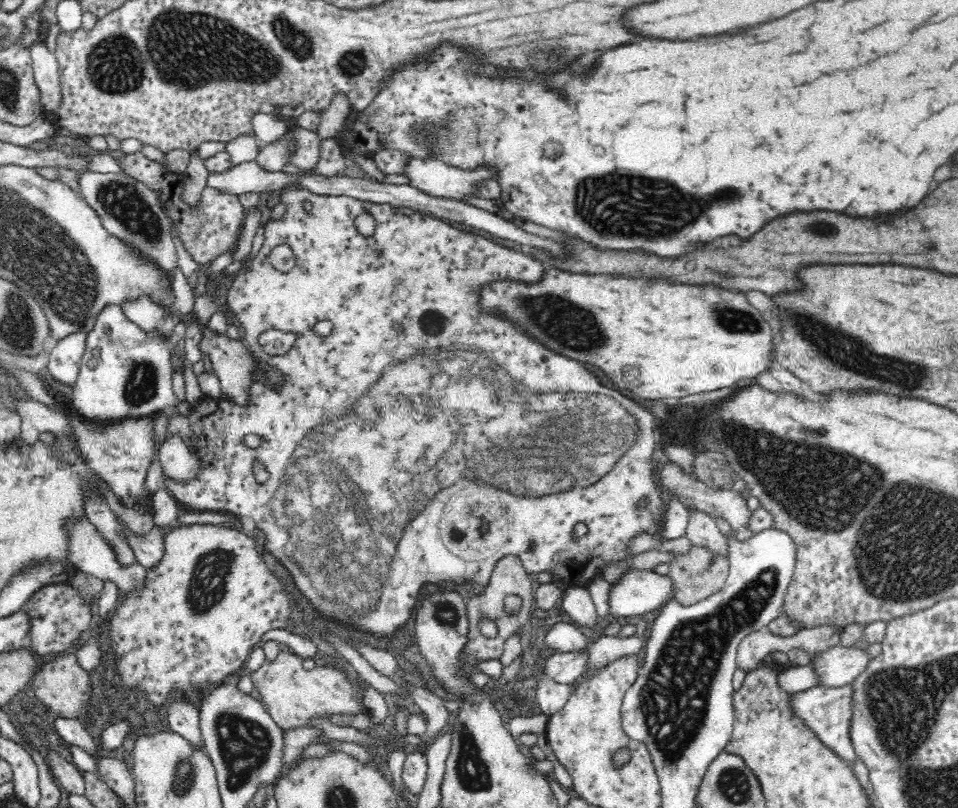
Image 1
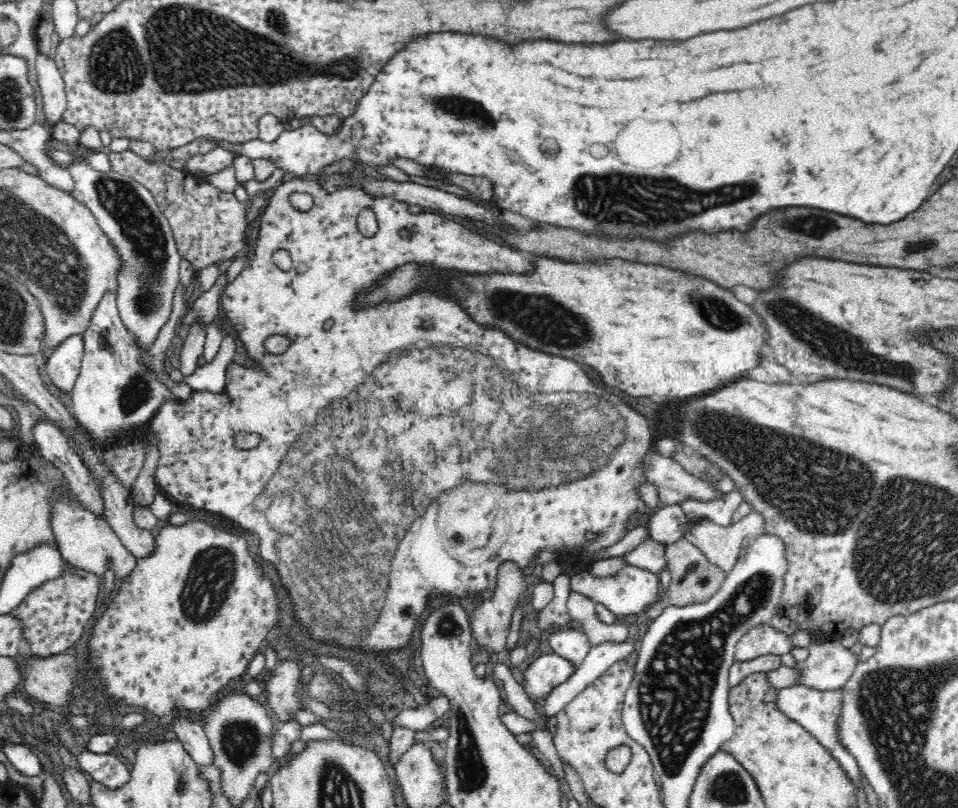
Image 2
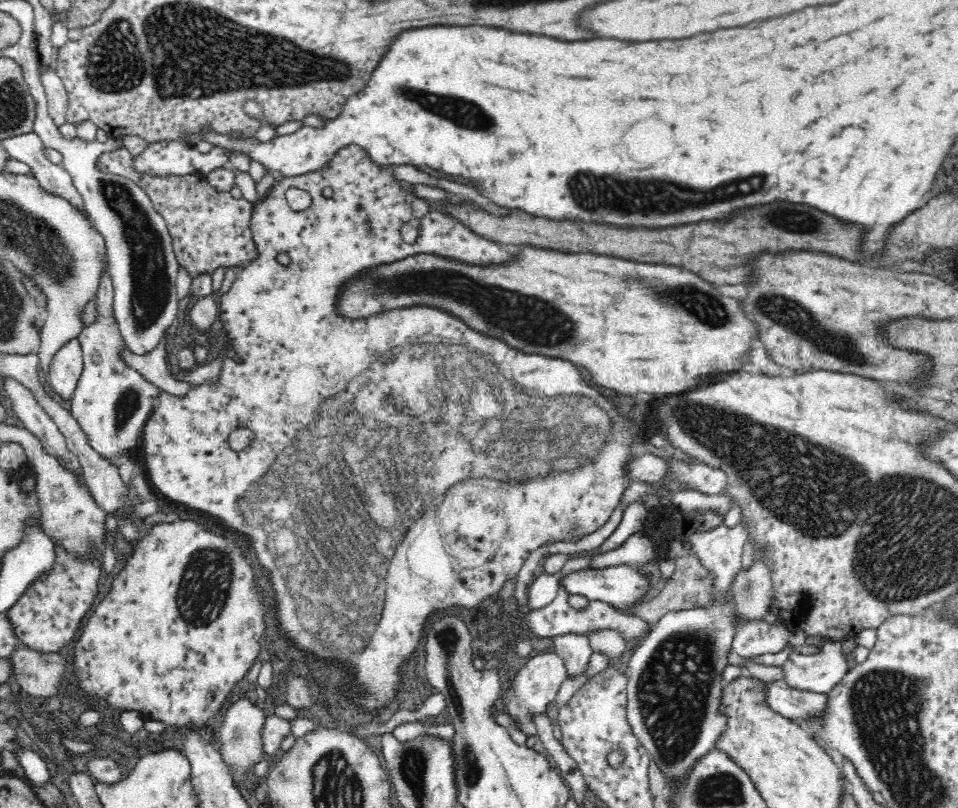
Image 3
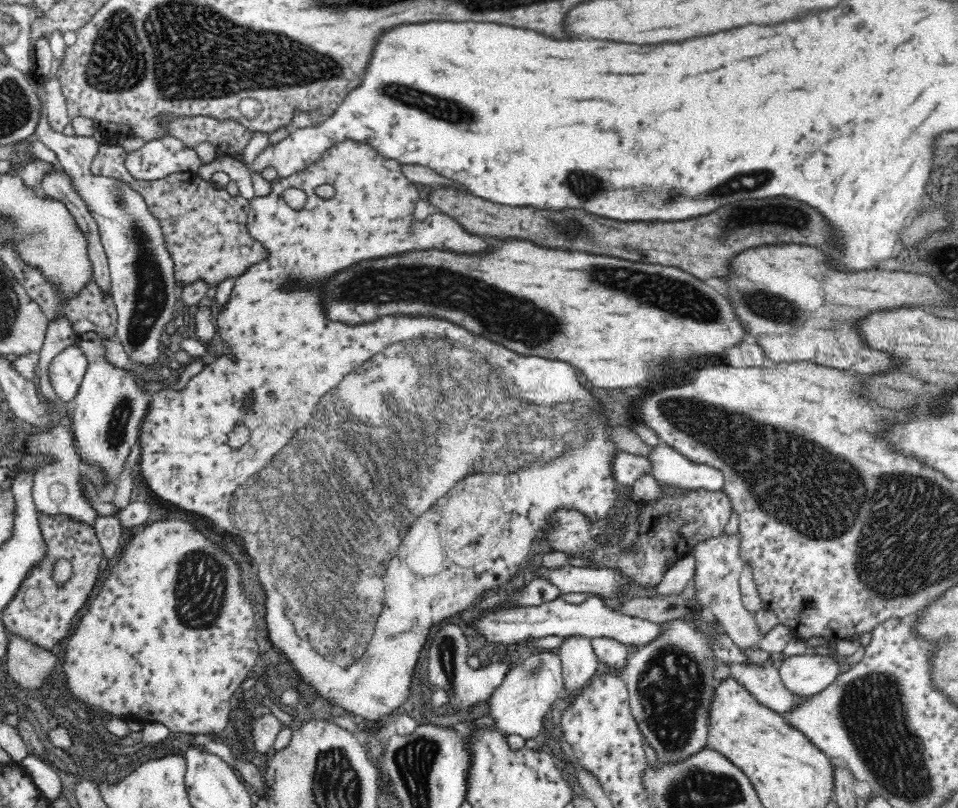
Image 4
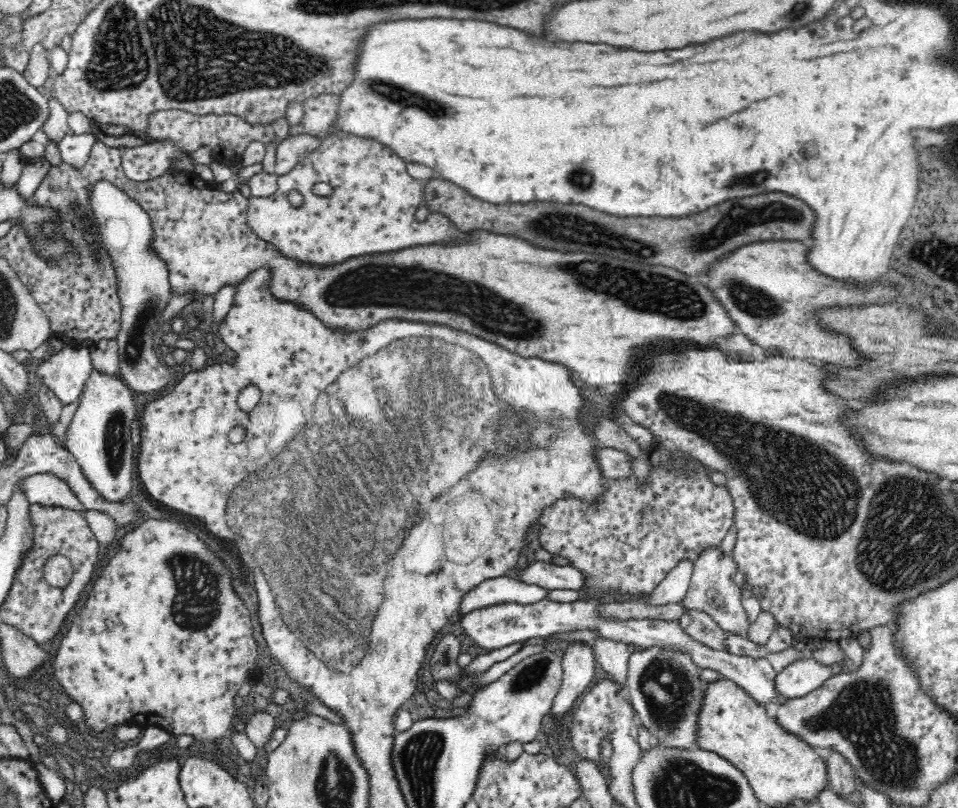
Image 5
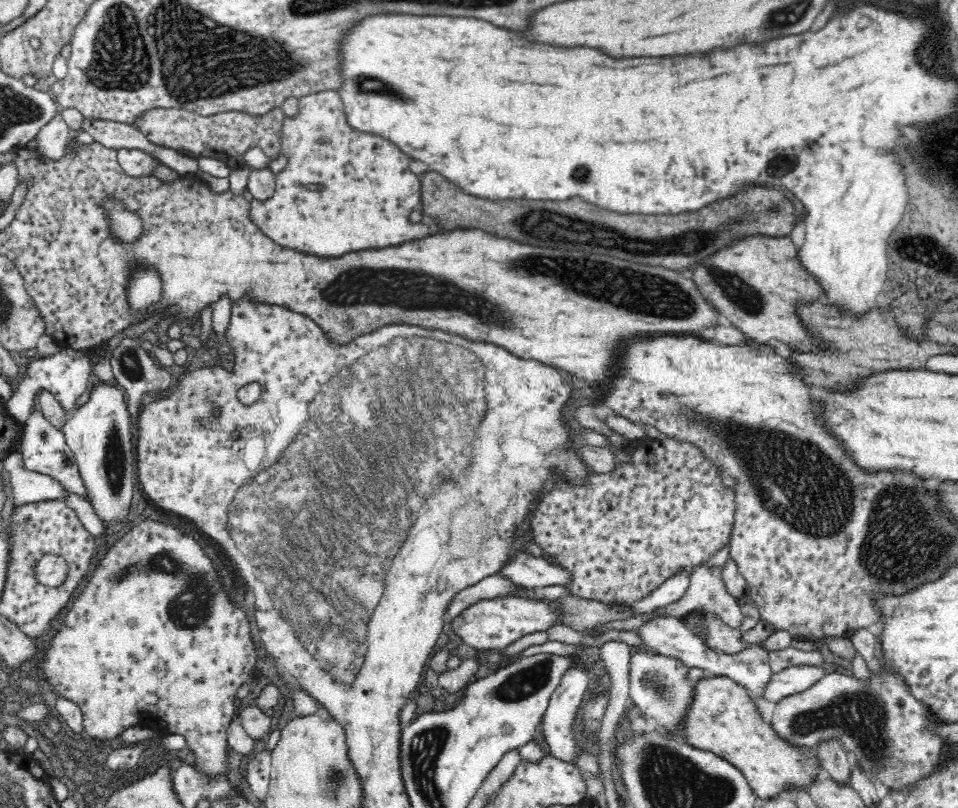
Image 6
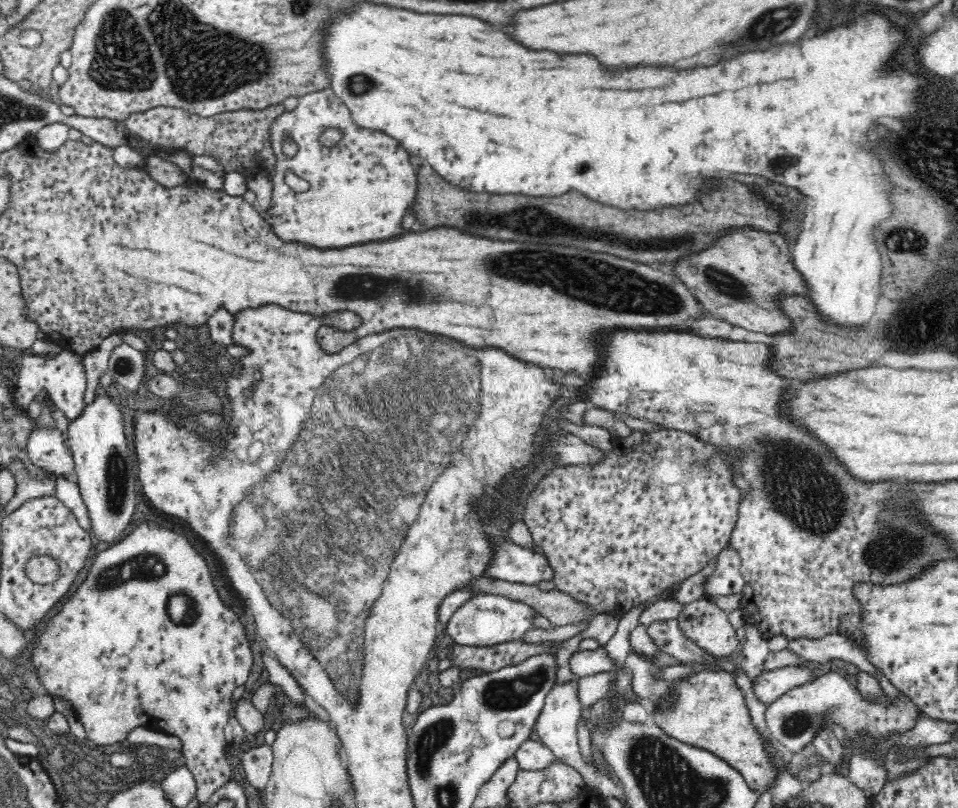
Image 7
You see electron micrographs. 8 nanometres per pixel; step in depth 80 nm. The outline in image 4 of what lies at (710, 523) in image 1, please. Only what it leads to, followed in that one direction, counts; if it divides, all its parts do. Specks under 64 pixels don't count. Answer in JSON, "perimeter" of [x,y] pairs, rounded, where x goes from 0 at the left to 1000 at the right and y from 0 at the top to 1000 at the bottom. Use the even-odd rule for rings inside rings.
{"perimeter":[[[754,657],[747,663],[730,668],[720,686],[725,691],[724,714],[727,714],[729,746],[740,761],[747,762],[747,766],[754,771],[754,776],[758,778],[759,787],[775,808],[779,808],[779,804],[794,804],[802,811],[815,809],[823,793],[830,787],[829,781],[812,771],[804,782],[795,782],[787,760],[775,749],[770,715],[778,698],[772,687],[772,657],[766,661],[758,661]]]}

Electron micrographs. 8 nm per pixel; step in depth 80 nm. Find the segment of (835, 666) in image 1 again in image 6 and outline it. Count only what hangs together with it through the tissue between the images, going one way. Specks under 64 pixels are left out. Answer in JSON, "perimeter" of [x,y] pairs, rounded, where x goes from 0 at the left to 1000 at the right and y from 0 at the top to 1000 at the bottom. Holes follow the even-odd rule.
{"perimeter":[[[840,821],[823,824],[819,829],[807,834],[799,865],[811,870],[818,864],[841,858],[841,854],[849,851],[862,837],[862,829],[856,824]]]}

